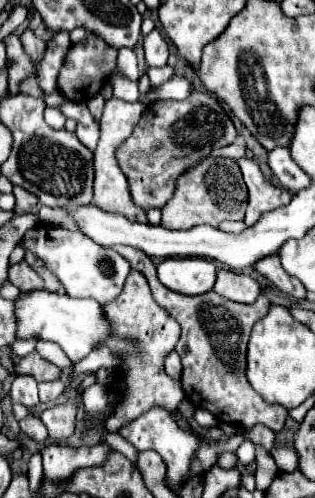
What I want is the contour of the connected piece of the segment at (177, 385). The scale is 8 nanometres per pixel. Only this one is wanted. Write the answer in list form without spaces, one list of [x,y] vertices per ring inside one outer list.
[[[131,270],[129,278],[125,282],[123,294],[119,294],[119,298],[109,302],[103,310],[105,310],[107,320],[113,324],[113,332],[111,332],[113,336],[109,336],[105,340],[105,346],[113,348],[113,352],[123,357],[121,376],[127,384],[127,390],[123,394],[119,394],[121,406],[111,416],[113,422],[105,424],[107,430],[115,432],[115,430],[123,428],[127,422],[139,418],[141,414],[145,414],[147,410],[151,410],[155,406],[159,406],[167,412],[175,412],[179,408],[181,400],[185,400],[185,394],[181,390],[181,382],[173,380],[165,374],[163,360],[177,344],[179,324],[173,320],[173,316],[169,316],[167,310],[163,310],[153,300],[145,276],[137,270]]]

